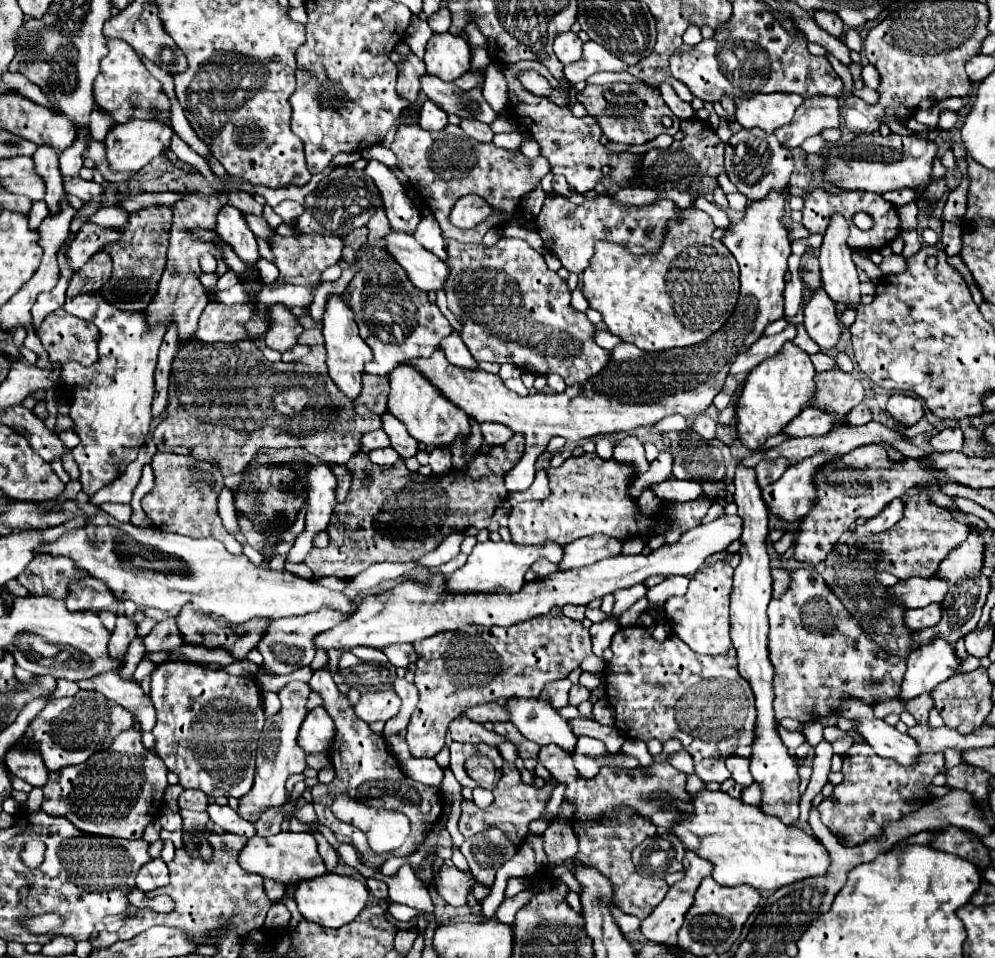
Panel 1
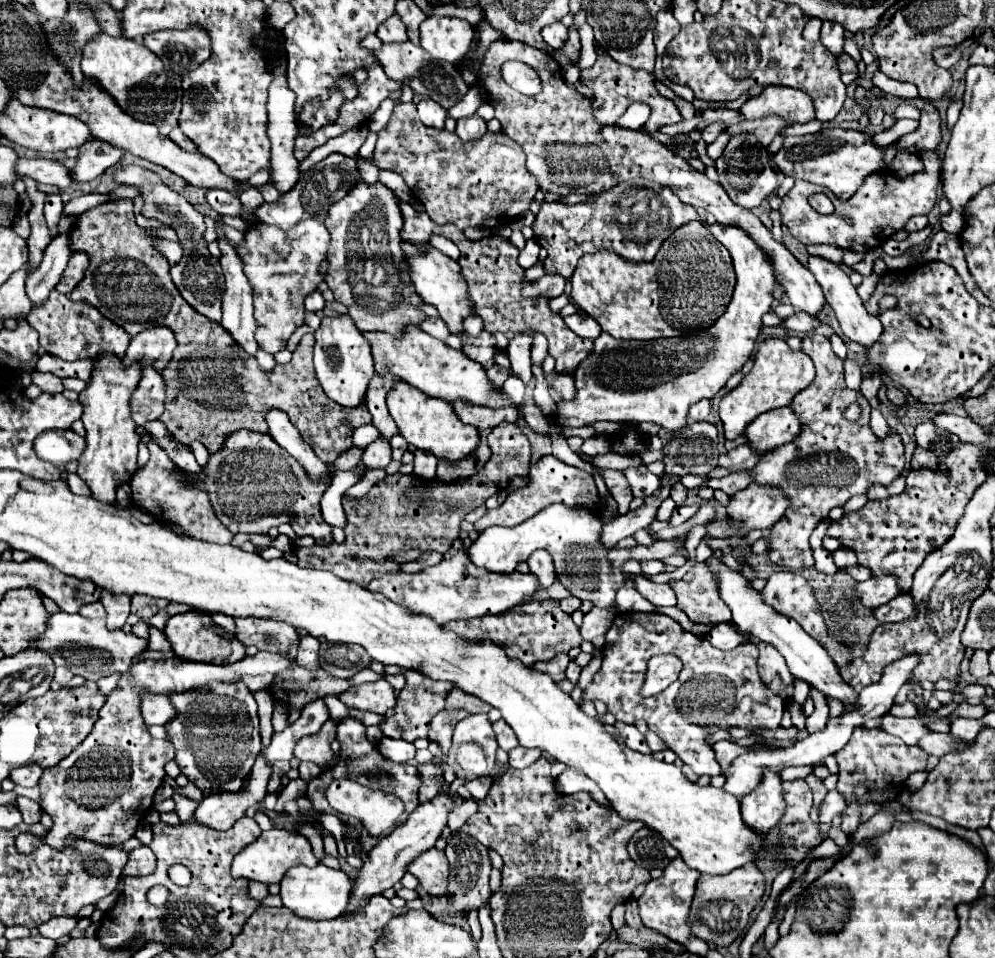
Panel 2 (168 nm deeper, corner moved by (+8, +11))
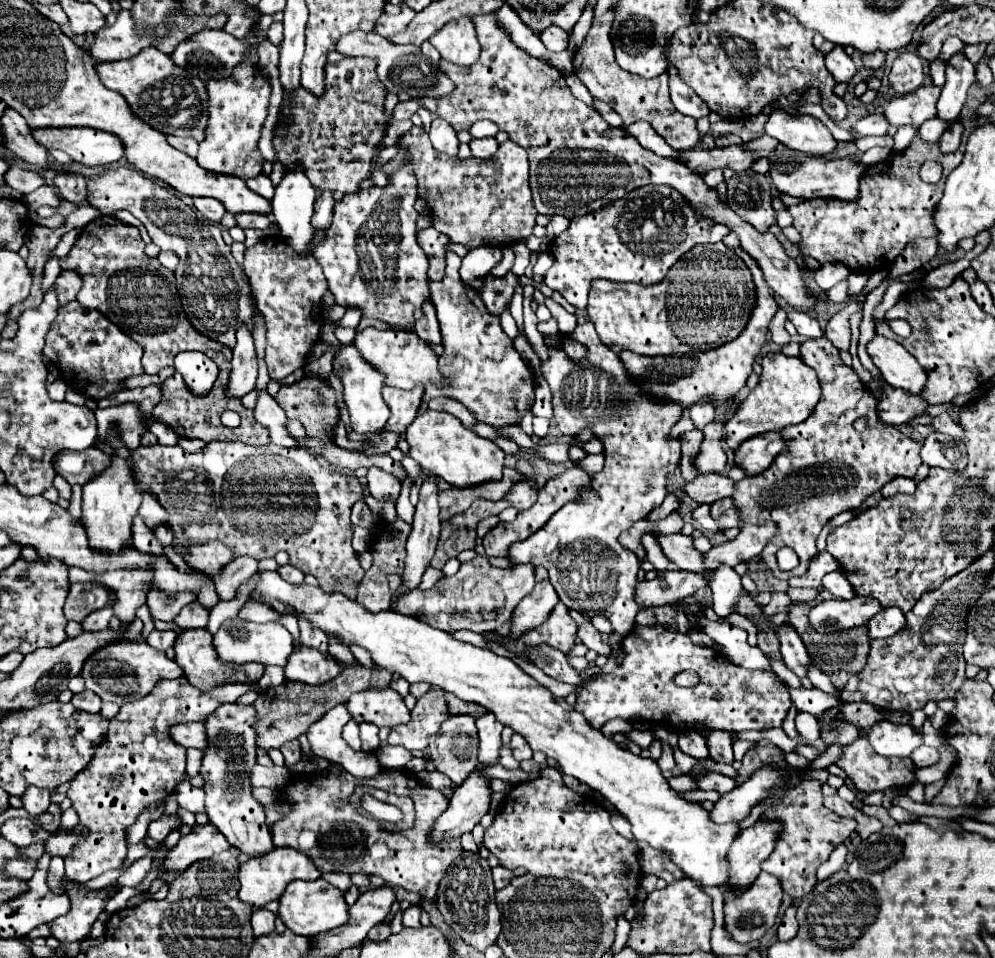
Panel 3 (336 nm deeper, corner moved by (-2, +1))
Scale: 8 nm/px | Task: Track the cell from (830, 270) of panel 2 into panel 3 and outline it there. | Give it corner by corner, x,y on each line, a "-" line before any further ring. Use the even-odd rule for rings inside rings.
874,336
874,340
868,342
868,354
890,386
902,388
912,396
918,396
926,386
924,368
902,344
884,336

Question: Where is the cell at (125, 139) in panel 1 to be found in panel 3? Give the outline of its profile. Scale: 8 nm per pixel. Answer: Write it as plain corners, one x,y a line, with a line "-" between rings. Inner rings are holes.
58,174
54,178
54,188
58,190
58,196
62,200
68,200
72,204
84,202
88,190
86,190
86,178
82,174

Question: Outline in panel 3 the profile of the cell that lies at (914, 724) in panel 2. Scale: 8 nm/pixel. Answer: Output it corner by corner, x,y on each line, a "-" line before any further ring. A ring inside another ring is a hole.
880,720
874,726
862,730
866,732
866,738
874,752
882,756
906,758
922,744
922,734
912,732
910,726
898,726
888,720

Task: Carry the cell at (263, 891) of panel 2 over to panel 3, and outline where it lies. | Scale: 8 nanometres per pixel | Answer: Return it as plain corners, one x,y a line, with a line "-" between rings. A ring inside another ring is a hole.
254,910
252,912
252,928
254,928
254,936
264,936
264,934
270,934
274,932
274,920
276,920
276,914
270,912
270,910

